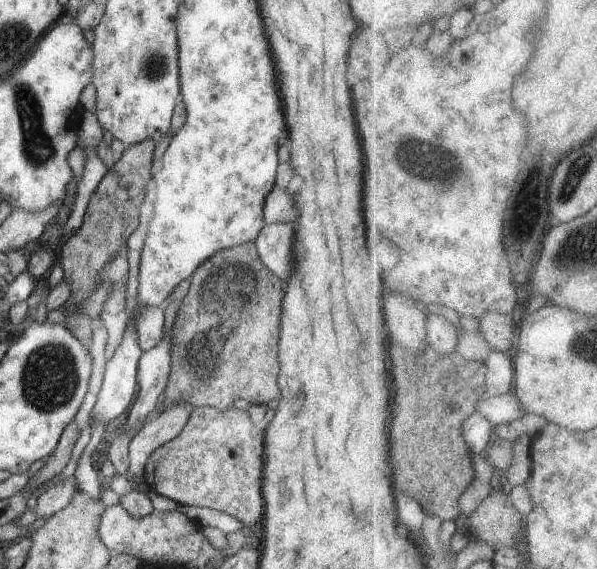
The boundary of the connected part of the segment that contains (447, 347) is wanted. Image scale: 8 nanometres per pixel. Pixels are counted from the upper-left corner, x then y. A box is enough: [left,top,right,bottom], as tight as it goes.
[427,313,459,354]

